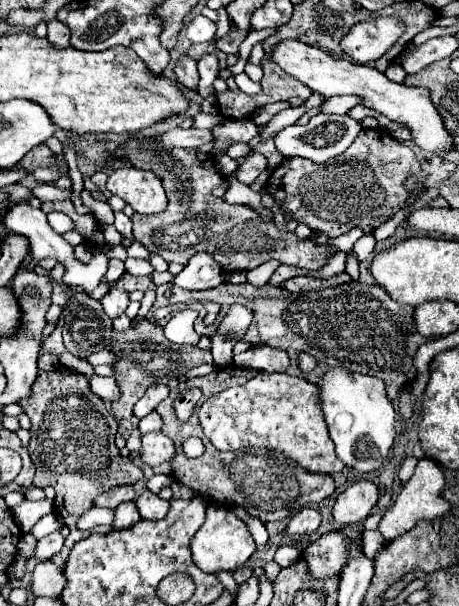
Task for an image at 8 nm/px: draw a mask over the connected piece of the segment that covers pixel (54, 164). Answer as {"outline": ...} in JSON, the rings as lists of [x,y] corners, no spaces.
{"outline":[[[46,145],[34,147],[18,165],[22,167],[24,163],[36,163],[36,167],[32,167],[32,173],[42,183],[54,183],[58,177],[62,177],[60,161]]]}

